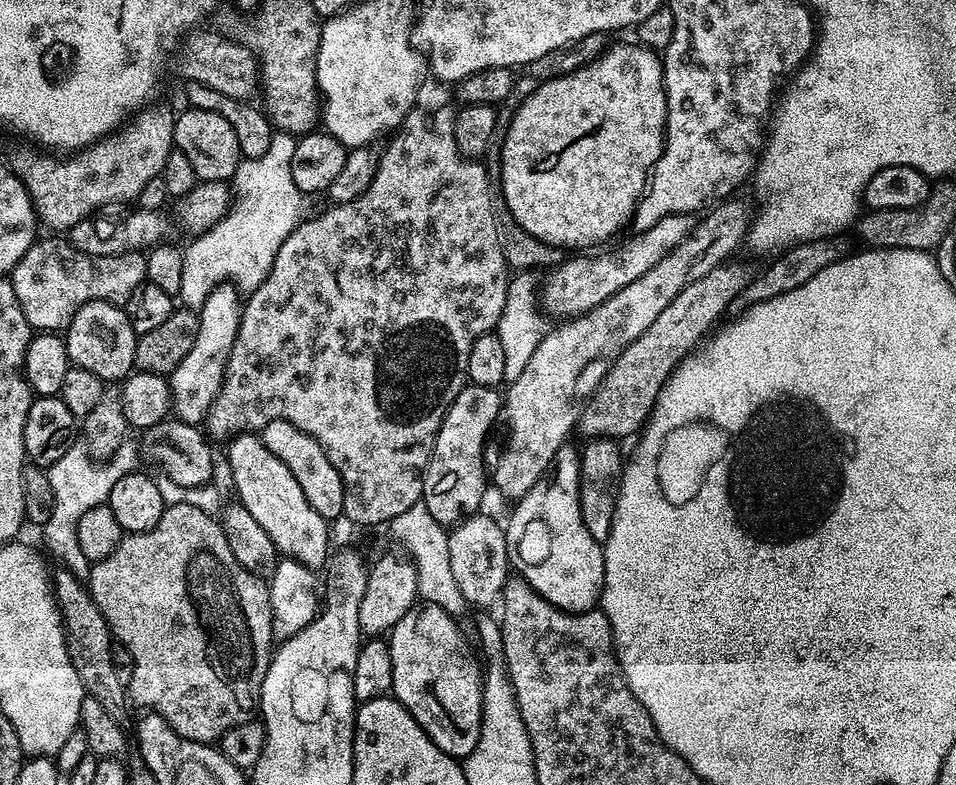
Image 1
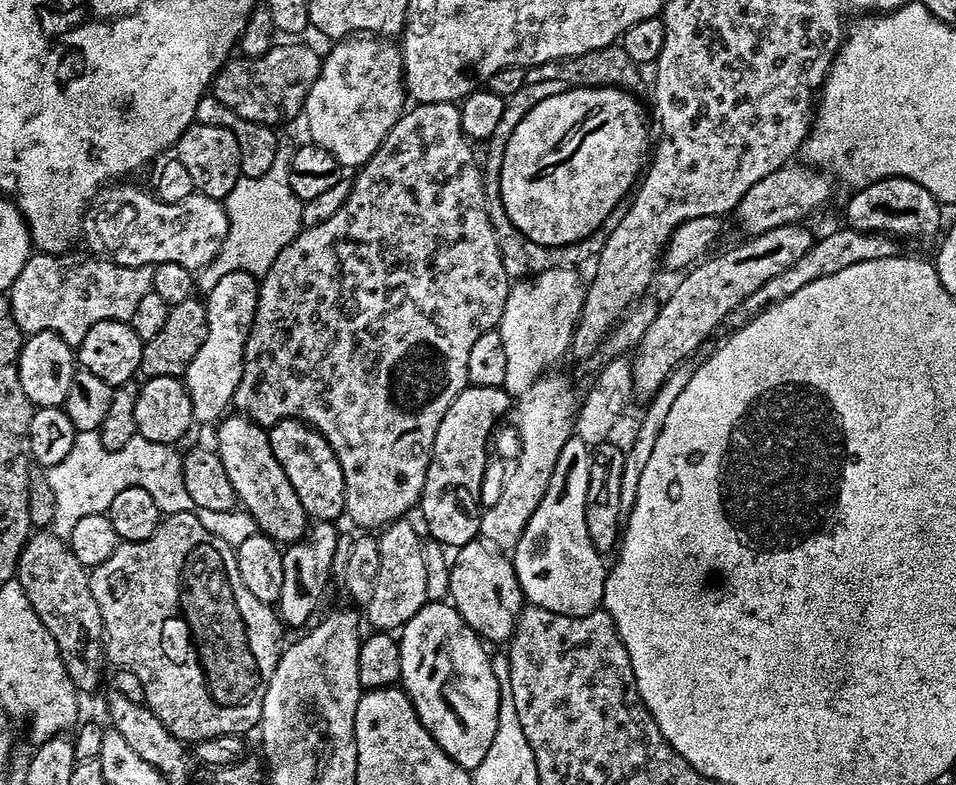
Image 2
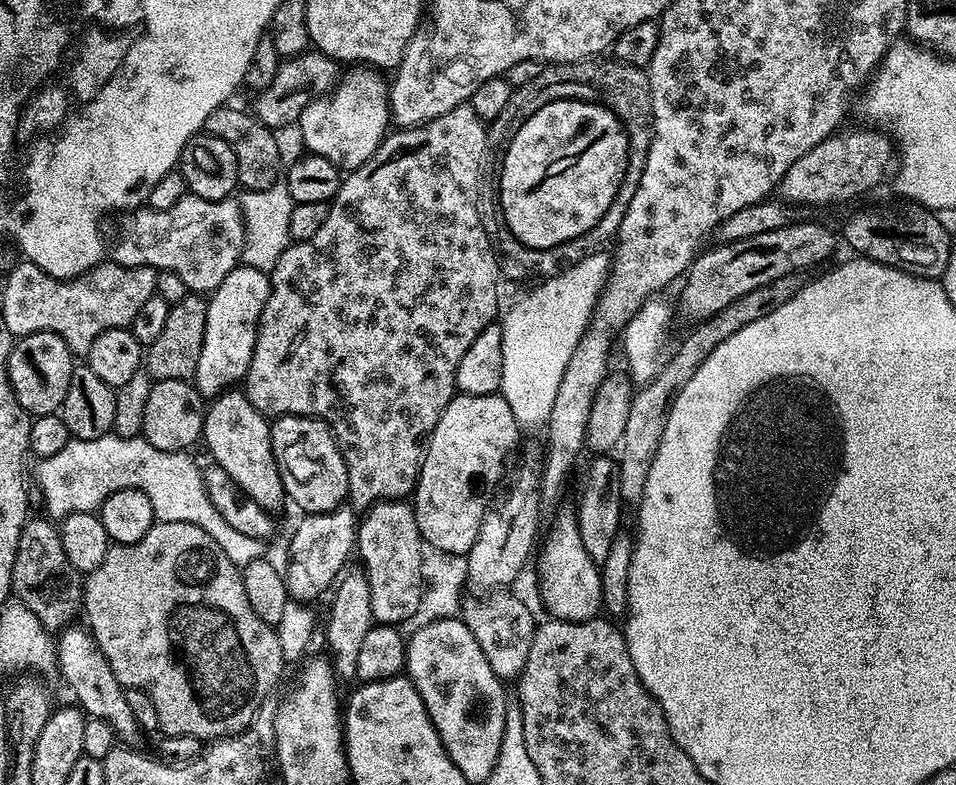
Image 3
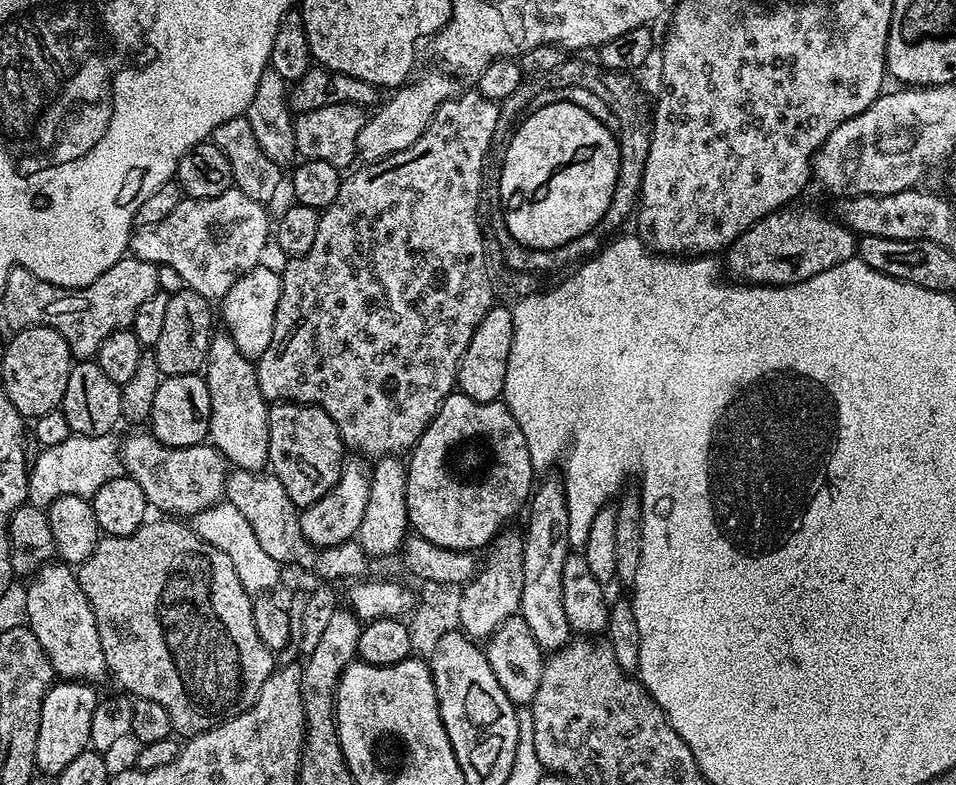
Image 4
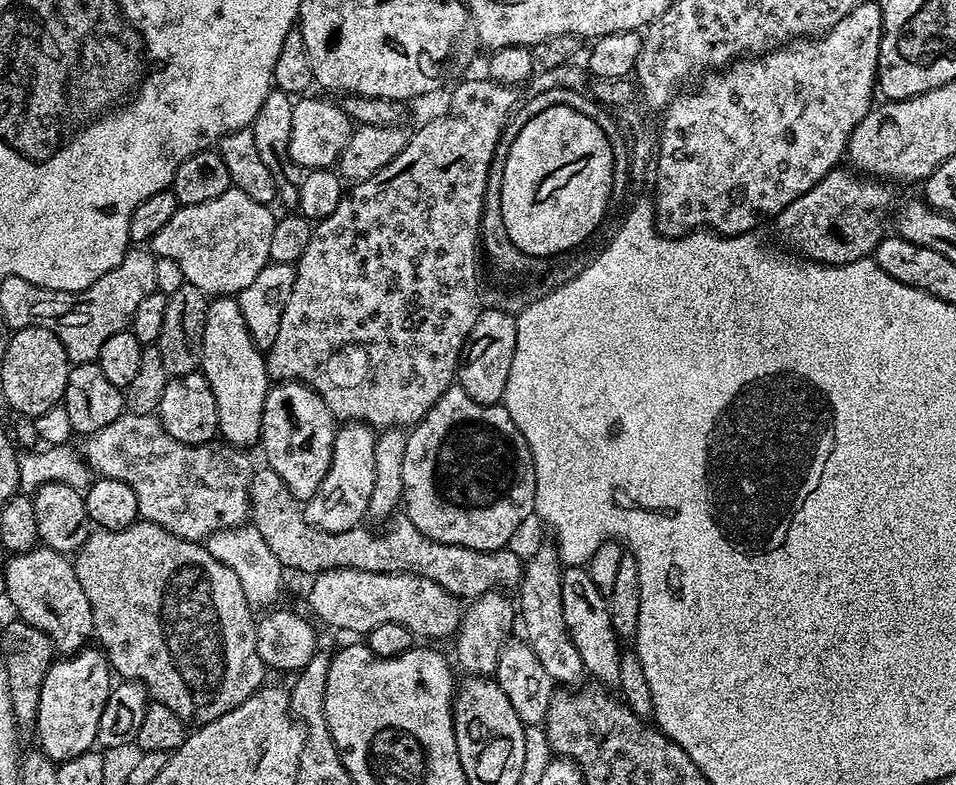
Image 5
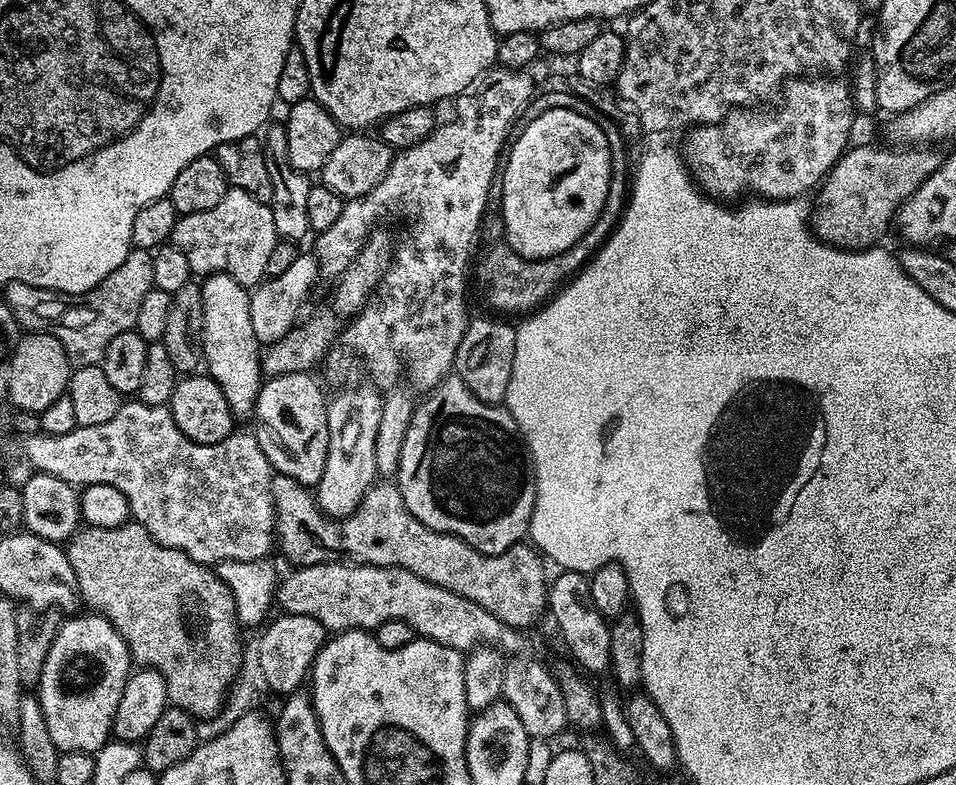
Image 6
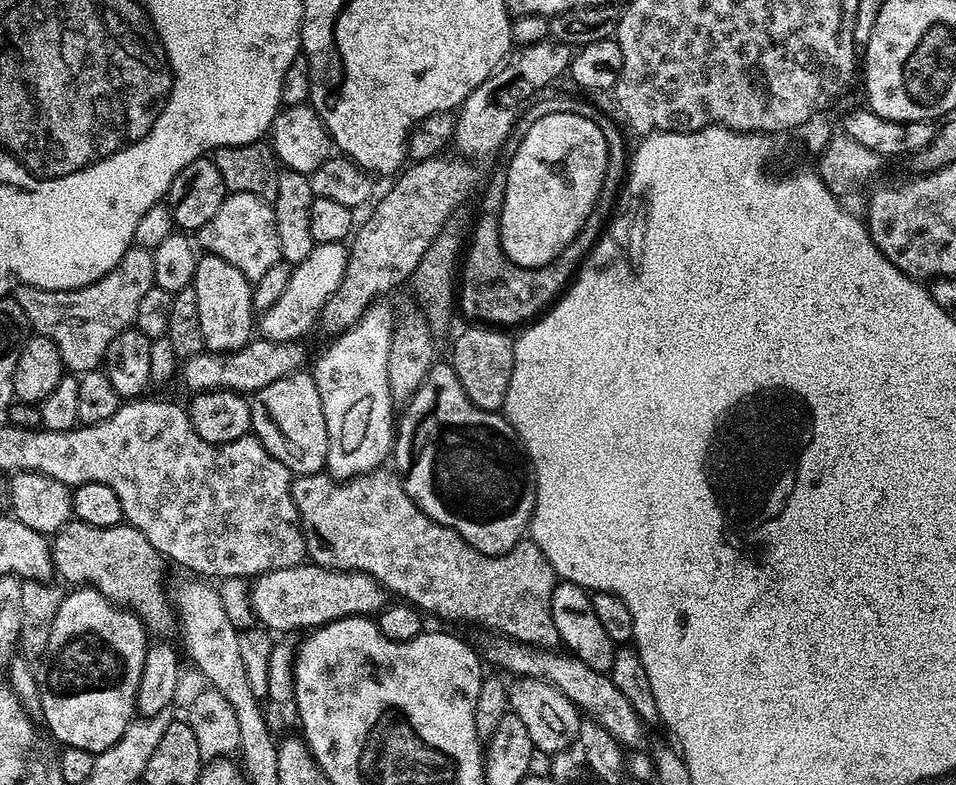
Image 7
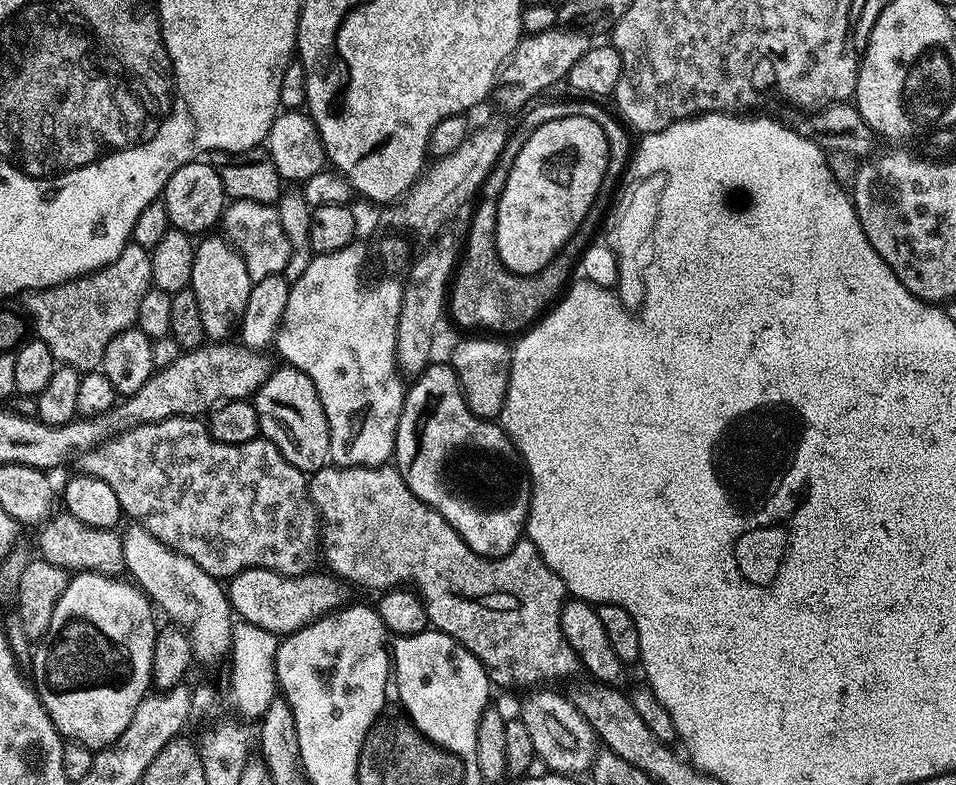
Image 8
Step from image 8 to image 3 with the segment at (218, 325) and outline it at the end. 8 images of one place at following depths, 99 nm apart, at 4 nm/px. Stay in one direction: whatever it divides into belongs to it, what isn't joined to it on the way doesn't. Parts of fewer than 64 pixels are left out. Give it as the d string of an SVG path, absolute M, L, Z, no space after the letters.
M225 390L207 405L204 413L202 444L208 447L211 459L250 498L263 508L277 510L286 504L282 478L278 474L278 462L272 449L272 430L269 417L264 416L250 402L242 390Z

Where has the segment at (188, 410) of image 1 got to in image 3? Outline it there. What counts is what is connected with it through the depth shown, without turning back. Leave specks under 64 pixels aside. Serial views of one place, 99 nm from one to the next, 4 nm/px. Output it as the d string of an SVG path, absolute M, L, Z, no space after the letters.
M241 263L207 297L206 338L202 342L202 354L198 354L198 366L194 383L201 396L215 398L235 382L243 381L254 358L254 344L262 310L268 301L272 281L268 272Z

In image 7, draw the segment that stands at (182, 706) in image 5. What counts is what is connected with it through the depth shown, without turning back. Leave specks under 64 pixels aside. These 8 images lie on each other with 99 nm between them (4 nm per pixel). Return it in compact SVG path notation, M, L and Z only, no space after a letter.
M73 518L51 537L50 547L52 566L61 581L98 589L108 600L135 612L153 637L168 638L177 631L176 609L166 588L164 592L166 561L131 524L90 526Z

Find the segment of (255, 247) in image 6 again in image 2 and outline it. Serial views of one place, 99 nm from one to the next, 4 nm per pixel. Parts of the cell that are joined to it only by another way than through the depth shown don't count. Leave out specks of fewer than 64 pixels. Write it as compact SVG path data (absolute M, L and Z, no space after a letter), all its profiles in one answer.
M124 188L118 196L121 201L132 204L136 215L122 246L111 253L111 260L118 266L178 262L178 266L199 270L215 256L228 233L227 207L209 196L193 194L182 198L182 202L169 204L156 199L151 191L139 192L136 188Z

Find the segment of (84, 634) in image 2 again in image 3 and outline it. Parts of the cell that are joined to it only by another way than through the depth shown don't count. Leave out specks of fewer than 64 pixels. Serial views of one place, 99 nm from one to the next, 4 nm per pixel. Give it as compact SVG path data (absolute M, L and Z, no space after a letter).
M29 518L22 526L22 534L18 538L18 550L14 554L14 570L12 571L12 591L18 597L19 603L24 604L49 630L63 630L73 623L72 620L82 612L84 590L82 576L70 566L70 558L66 558L66 550L62 550L60 529L51 519L36 520Z

